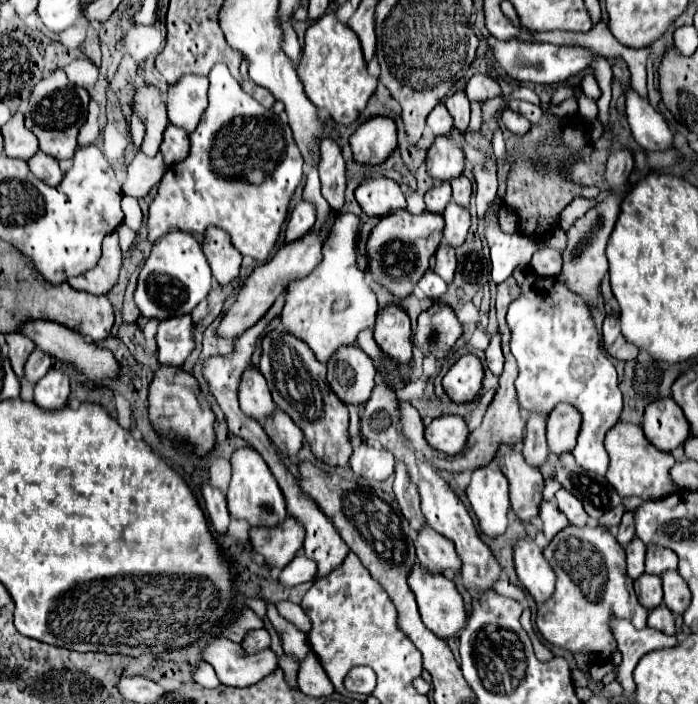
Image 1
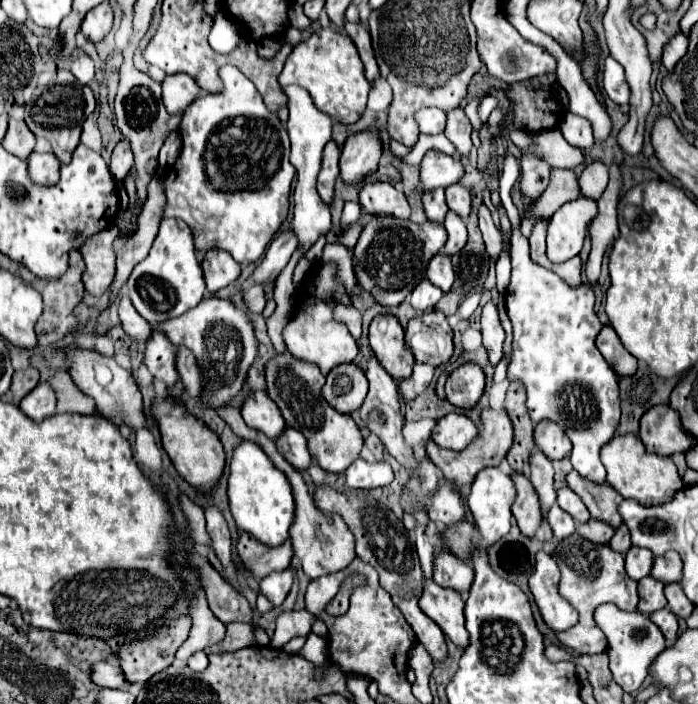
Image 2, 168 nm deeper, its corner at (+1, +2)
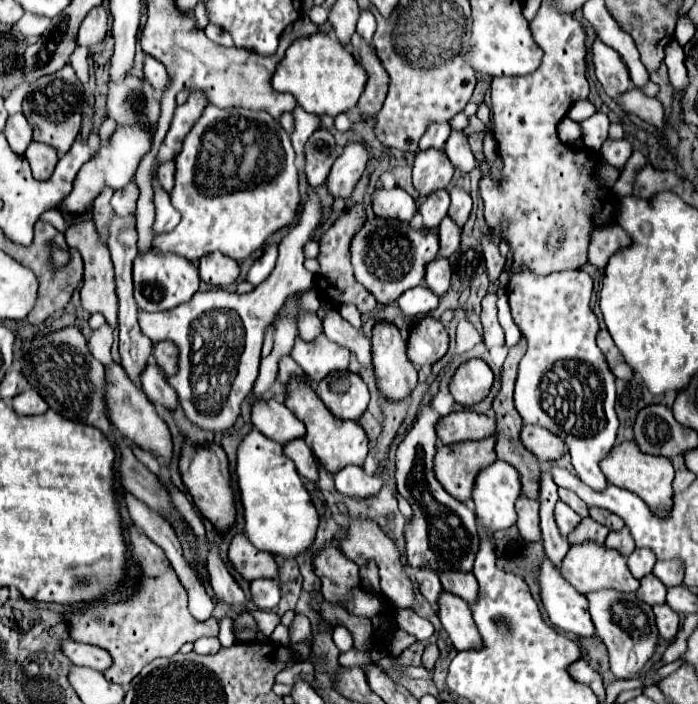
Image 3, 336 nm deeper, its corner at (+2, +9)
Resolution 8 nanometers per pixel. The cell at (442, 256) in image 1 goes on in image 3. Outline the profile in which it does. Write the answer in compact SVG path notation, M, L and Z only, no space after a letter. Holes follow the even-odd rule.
M436 258L428 264L426 268L426 286L436 292L436 296L446 294L446 290L450 288L450 264L446 258Z

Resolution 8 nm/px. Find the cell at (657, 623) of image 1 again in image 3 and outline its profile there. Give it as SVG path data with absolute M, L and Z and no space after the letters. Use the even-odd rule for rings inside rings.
M660 604L654 606L654 614L656 614L656 626L660 630L660 636L664 640L674 640L678 634L678 626L680 626L680 616L668 606L668 604Z

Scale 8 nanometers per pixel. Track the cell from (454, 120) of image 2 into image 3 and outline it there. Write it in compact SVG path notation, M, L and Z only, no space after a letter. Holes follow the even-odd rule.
M456 130L456 132L450 134L444 152L446 152L446 156L450 158L452 166L458 168L458 170L464 172L464 174L470 174L470 172L476 168L476 164L478 164L476 158L472 156L472 152L470 152L468 138L466 138L460 130Z

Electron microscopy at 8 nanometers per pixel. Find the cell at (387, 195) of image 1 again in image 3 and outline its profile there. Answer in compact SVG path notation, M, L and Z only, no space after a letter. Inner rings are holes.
M378 188L372 196L372 208L374 214L380 218L394 218L404 222L410 222L412 216L416 214L414 198L402 188L392 188L392 190Z

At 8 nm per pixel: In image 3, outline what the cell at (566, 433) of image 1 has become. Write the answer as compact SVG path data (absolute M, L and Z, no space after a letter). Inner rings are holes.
M526 424L520 432L520 442L538 458L538 460L558 460L564 454L564 442L548 432L546 428Z

